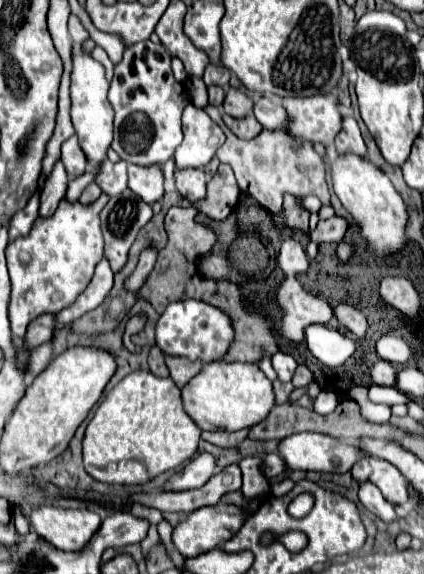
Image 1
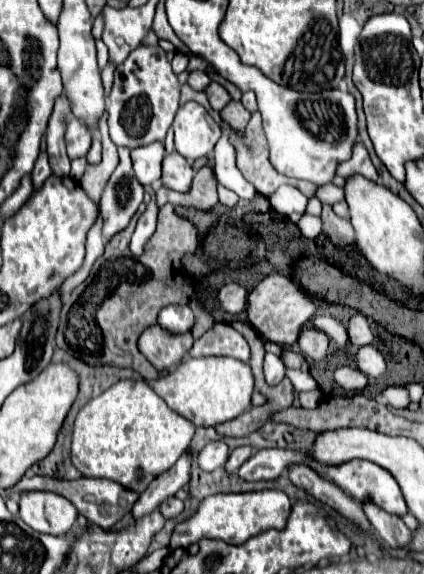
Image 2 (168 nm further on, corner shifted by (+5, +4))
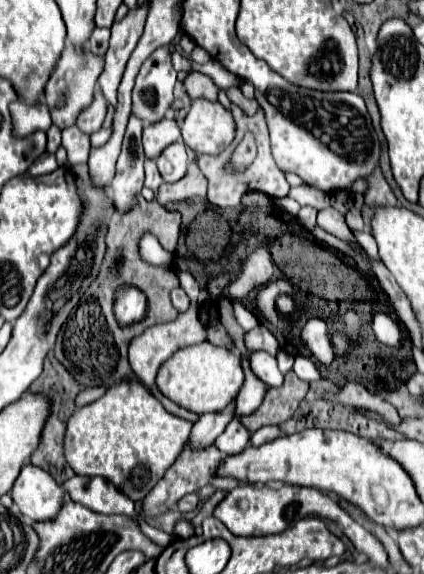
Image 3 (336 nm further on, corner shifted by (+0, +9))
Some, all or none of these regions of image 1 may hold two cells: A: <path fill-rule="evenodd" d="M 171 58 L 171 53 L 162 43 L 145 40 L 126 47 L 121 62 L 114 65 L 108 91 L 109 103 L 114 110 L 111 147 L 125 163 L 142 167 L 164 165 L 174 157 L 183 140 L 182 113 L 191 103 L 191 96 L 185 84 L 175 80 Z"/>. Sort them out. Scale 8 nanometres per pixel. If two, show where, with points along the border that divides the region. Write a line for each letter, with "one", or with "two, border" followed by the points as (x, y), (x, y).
A: one

